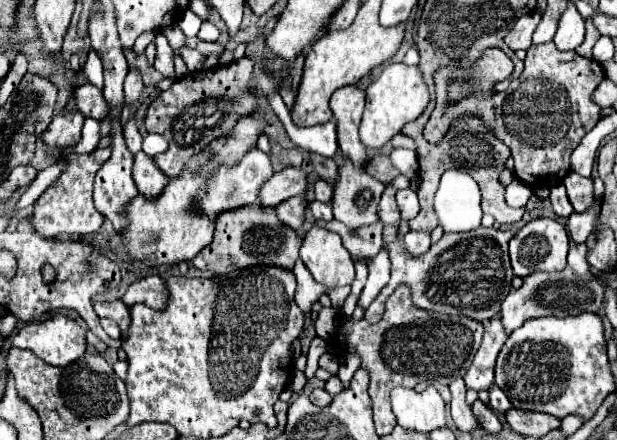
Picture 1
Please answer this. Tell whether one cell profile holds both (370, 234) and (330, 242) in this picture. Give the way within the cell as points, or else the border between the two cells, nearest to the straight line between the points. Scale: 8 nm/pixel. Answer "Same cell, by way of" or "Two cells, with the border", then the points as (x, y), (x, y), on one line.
Two cells, with the border (315, 225), (338, 233), (345, 249), (354, 257)

